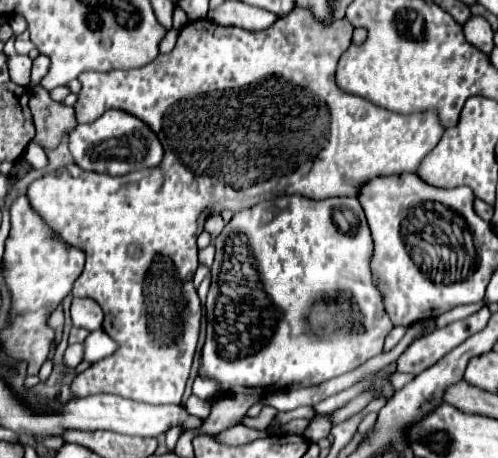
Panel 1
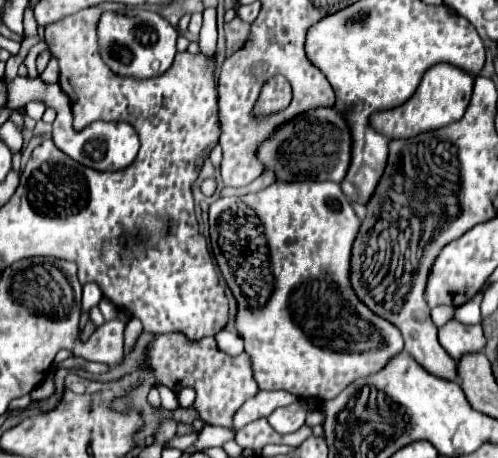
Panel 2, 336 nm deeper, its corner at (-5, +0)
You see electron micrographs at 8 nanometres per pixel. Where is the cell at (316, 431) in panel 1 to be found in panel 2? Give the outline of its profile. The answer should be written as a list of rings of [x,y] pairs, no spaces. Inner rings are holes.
[[[439,305],[431,310],[431,318],[439,329],[445,325],[454,315],[455,308],[446,305]]]

